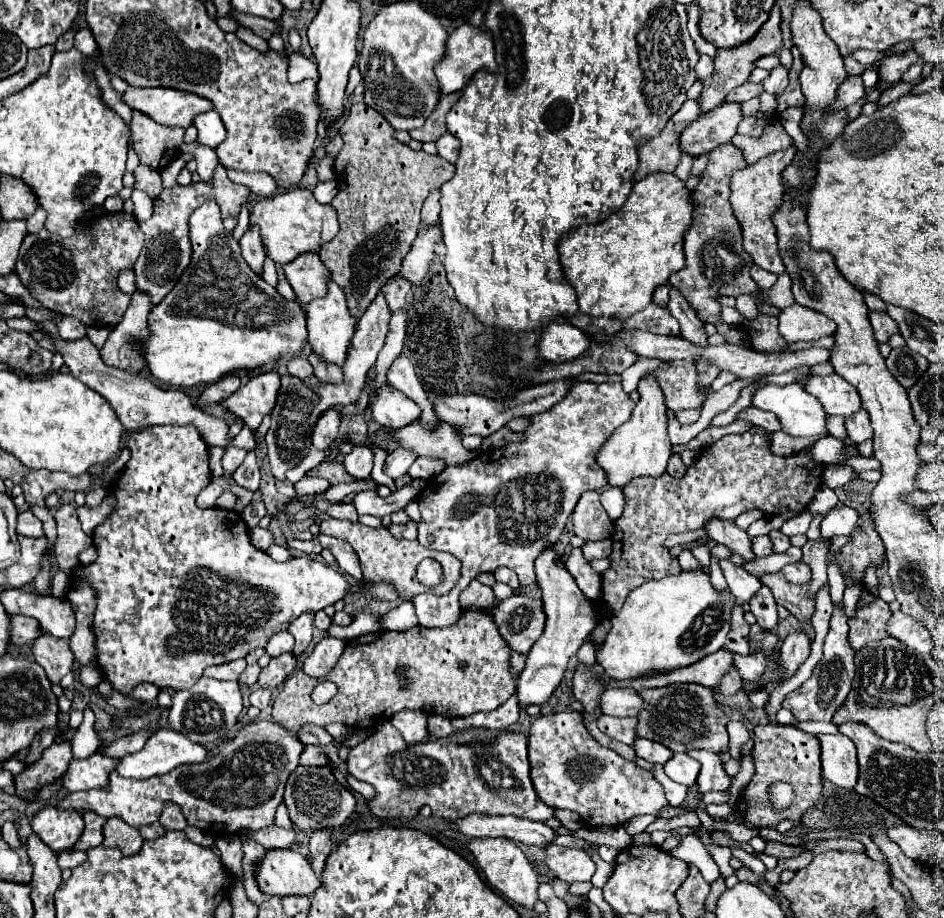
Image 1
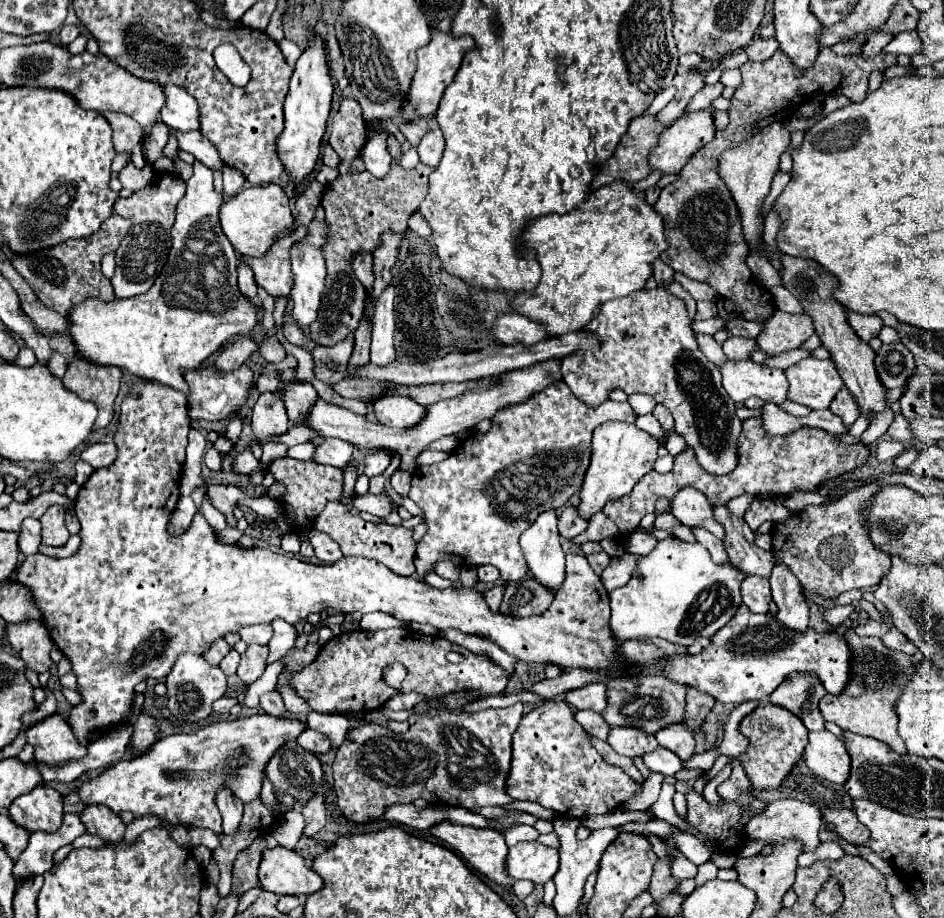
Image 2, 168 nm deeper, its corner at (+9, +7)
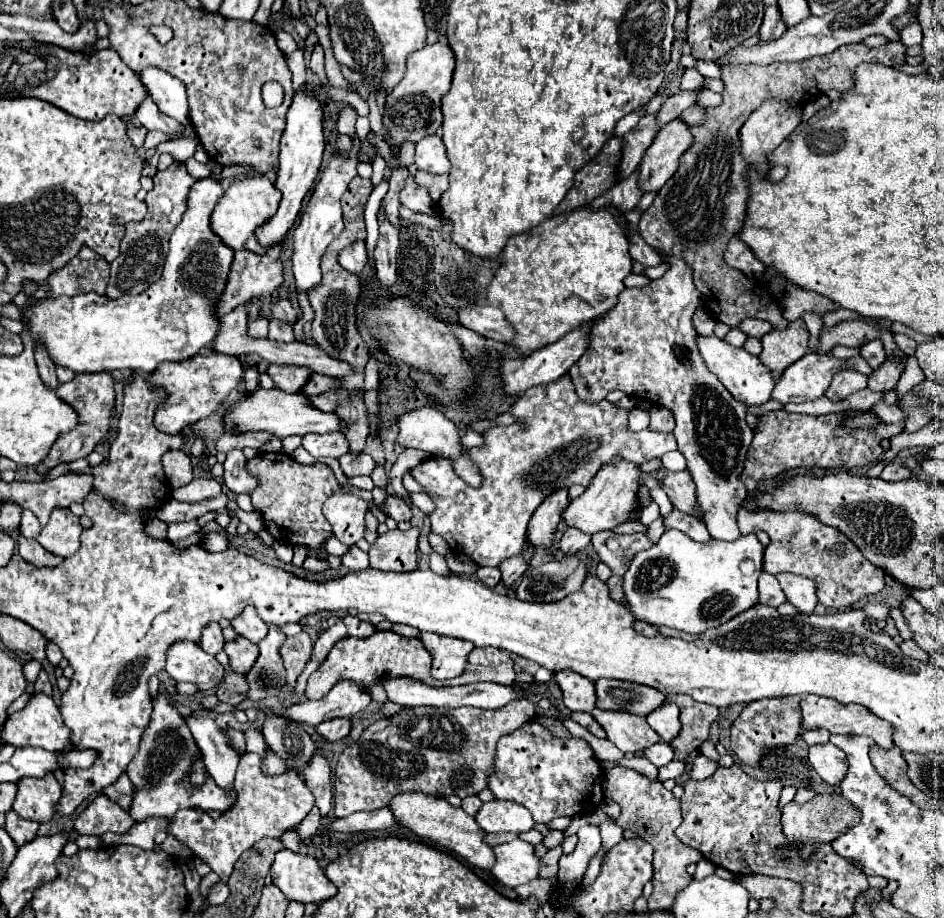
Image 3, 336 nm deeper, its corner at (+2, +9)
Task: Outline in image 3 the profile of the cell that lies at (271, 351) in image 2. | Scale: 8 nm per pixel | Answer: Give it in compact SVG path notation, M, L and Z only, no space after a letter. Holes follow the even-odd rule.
M272 318L272 320L270 320L268 338L270 338L270 340L276 340L276 342L294 342L292 326L284 326L282 322L276 322L276 318Z

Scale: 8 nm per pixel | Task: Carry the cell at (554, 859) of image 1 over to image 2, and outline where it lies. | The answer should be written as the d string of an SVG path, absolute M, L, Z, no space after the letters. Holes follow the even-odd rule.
M521 842L509 848L505 868L515 880L531 880L545 884L559 868L559 852L539 842Z

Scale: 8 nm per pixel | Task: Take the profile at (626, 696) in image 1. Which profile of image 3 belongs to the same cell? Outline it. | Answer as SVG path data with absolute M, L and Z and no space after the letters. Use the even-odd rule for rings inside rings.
M564 670L556 674L556 682L562 688L564 704L572 712L592 712L596 706L596 688L594 680L588 680L580 674L572 674L570 670Z

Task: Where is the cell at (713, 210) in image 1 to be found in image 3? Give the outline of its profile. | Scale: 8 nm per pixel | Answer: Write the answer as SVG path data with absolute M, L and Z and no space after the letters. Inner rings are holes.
M888 42L878 48L868 48L866 44L840 46L830 54L802 62L774 62L768 66L728 64L722 68L722 80L726 84L722 104L708 108L708 120L704 124L692 126L692 148L684 154L678 172L658 192L654 204L642 214L638 224L640 236L654 250L660 250L660 254L666 256L682 258L692 266L692 278L702 294L702 300L718 300L704 302L716 320L726 322L732 328L744 318L768 320L774 328L784 328L788 324L782 318L782 310L774 294L760 292L760 284L756 280L748 280L744 272L728 266L724 260L730 238L746 220L746 200L750 198L746 178L748 164L740 154L738 140L742 124L756 108L762 106L766 98L780 98L792 106L804 106L816 94L826 94L828 90L846 92L854 88L854 72L864 62L896 66L904 64L904 58L906 46L902 46L902 42Z

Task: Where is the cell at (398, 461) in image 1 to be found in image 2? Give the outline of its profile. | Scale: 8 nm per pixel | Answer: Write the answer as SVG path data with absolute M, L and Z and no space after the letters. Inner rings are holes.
M377 450L375 454L369 454L369 456L365 458L365 474L367 474L369 478L379 476L379 474L385 472L385 468L389 466L389 462L391 462L389 454L387 454L385 450Z

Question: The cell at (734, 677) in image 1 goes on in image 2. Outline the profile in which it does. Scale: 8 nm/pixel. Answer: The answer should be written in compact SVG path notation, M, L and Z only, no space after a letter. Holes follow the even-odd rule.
M689 687L689 690L687 690L687 704L685 704L683 724L691 732L699 732L699 728L707 720L707 714L713 708L713 704L715 704L715 700L711 696L707 696L703 692L697 692L695 688Z

